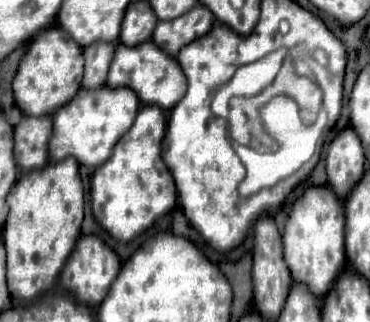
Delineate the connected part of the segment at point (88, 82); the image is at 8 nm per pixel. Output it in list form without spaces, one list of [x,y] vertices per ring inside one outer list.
[[[93,42],[85,48],[85,76],[83,88],[99,88],[105,84],[109,60],[113,58],[115,42]]]

